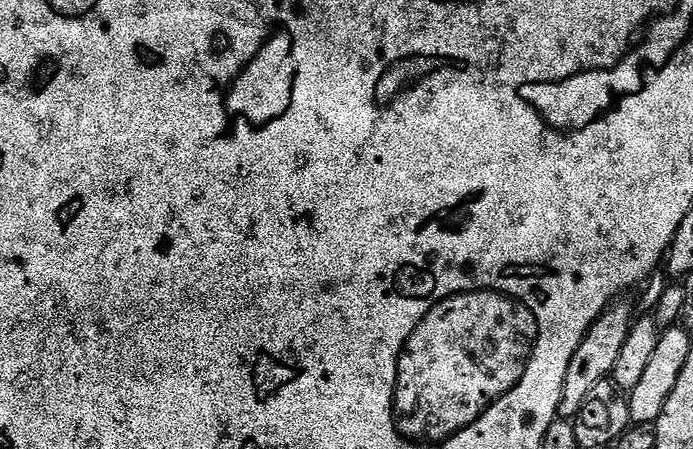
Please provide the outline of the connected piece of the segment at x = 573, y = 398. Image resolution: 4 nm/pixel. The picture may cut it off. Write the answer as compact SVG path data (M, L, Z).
M616 302L590 326L586 338L582 338L582 346L574 350L574 358L570 358L570 366L566 370L566 382L562 386L559 419L572 420L580 413L582 402L598 386L598 382L609 379L614 370L614 362L618 362L618 353L622 351L622 342L626 342L626 334L630 334L634 313L626 305Z

